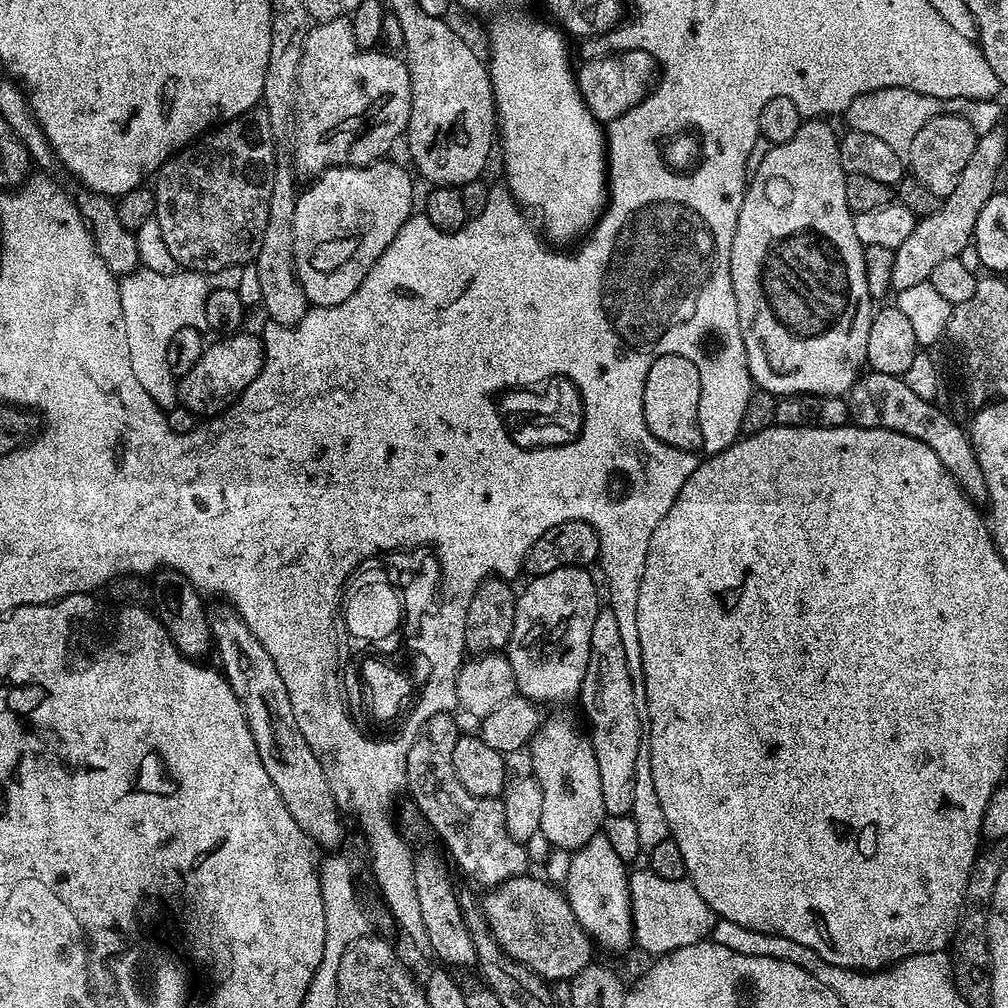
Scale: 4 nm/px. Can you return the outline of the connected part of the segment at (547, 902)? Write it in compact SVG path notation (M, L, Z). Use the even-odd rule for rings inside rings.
M532 875L512 876L506 882L489 887L485 891L488 893L482 896L484 917L494 938L506 950L506 954L510 954L510 958L522 962L527 968L538 973L543 980L571 981L572 977L577 976L586 965L593 963L594 943L575 918L565 893L559 887L556 889L554 885Z

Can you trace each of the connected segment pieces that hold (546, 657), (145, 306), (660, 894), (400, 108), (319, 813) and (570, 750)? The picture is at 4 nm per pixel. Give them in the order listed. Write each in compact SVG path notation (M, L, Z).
M587 567L578 568L559 568L558 570L550 570L550 574L542 574L541 576L533 576L527 582L528 585L524 589L519 589L516 598L516 613L514 614L514 630L512 637L506 649L506 655L510 666L514 670L514 678L516 679L516 690L519 695L526 697L527 700L536 701L537 705L544 704L560 704L563 700L575 701L580 694L580 687L586 675L587 659L590 658L590 632L593 629L595 616L601 610L602 596L596 593L596 584L592 581L592 576Z
M141 266L119 281L130 362L141 378L160 376L157 380L147 381L146 387L153 394L159 393L159 388L168 384L166 346L170 346L170 338L174 338L175 332L183 328L200 328L206 320L204 307L210 291L209 277L203 272L175 271L155 272L152 268Z
M641 870L633 871L630 876L629 894L635 921L635 943L652 958L668 955L682 946L697 944L702 939L711 937L712 927L718 919L715 912L706 902L702 902L702 894L694 890L691 880L667 880L658 878L658 874Z
M348 18L316 22L307 29L304 38L304 53L301 55L300 72L297 74L296 104L293 106L290 121L292 152L296 155L296 158L294 157L294 164L300 172L302 170L304 172L312 172L311 174L319 174L326 171L327 168L374 164L378 158L387 157L389 155L388 147L390 147L399 136L401 139L401 137L407 133L408 119L410 118L410 110L412 109L412 83L410 82L408 65L399 55L397 55L398 57L387 56L386 53L380 51L381 50L365 50L356 47L354 34L352 33L352 22L351 19Z
M220 606L210 612L208 629L212 632L214 656L220 659L219 671L224 673L228 684L234 690L238 702L243 706L246 722L250 726L250 734L254 734L254 746L258 746L258 758L262 758L262 766L266 766L266 774L270 774L270 782L278 790L286 810L298 822L298 826L312 839L313 845L321 849L336 850L344 840L344 820L340 808L336 805L334 794L330 790L330 782L324 773L324 765L310 750L306 738L302 738L302 730L298 730L298 718L294 718L294 706L290 706L290 694L286 694L286 682L282 682L282 674L278 674L278 666L274 666L274 658L266 654L266 646L254 638L250 626L238 613L228 606Z
M545 719L532 738L531 752L530 772L542 786L540 836L556 850L577 850L586 846L603 829L606 817L592 741L568 720Z

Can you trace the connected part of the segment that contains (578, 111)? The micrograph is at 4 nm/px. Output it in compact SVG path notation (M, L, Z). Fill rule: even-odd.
M528 16L494 21L488 32L492 57L487 57L486 67L496 103L498 152L504 155L503 183L521 208L533 208L544 219L543 235L553 245L568 246L575 236L583 237L595 226L606 207L608 149L605 129L580 93L574 62L572 66L568 57L569 37L555 23L547 23Z

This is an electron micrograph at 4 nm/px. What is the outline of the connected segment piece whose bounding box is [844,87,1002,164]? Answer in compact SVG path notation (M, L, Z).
M883 87L882 90L870 91L869 94L854 96L845 105L844 118L849 131L873 135L885 142L900 161L909 160L913 136L926 126L930 118L938 116L956 116L965 119L976 136L982 137L995 131L1002 118L1002 108L996 100L976 100L970 98L938 99L933 95L920 94L908 87Z

